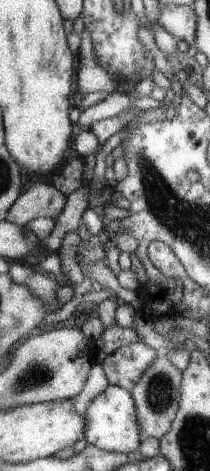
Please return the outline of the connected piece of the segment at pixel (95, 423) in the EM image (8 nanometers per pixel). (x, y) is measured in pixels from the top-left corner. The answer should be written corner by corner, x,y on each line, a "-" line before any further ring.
107,385
87,407
86,416
86,441
105,451
132,453
140,447
143,437
141,424
138,422
137,402
134,394
117,385

